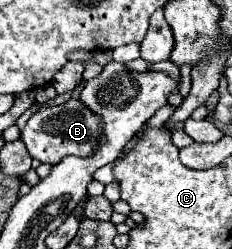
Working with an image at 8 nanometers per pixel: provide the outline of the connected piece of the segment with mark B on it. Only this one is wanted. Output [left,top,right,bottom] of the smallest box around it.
[21,98,101,164]

